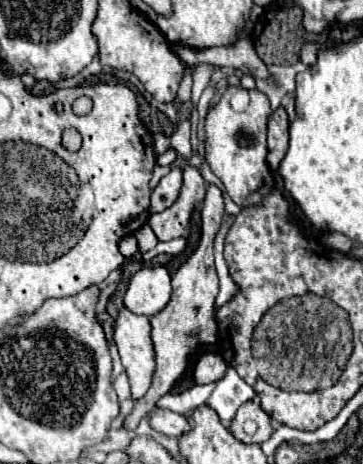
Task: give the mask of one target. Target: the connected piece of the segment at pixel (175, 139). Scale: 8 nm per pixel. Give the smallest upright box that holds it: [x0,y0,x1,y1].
[169,119,191,157]

